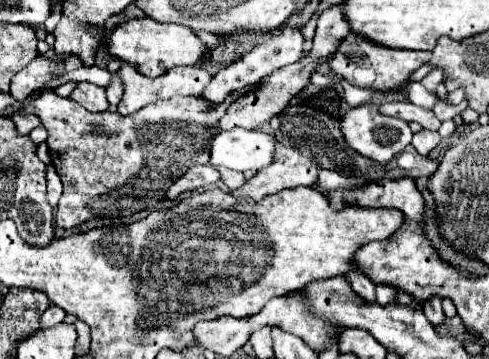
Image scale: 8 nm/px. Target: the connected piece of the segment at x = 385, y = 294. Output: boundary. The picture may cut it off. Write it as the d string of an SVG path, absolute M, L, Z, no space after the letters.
M376 286L376 302L380 304L380 306L388 306L388 304L396 304L396 294L394 294L394 290L390 288L390 286Z

